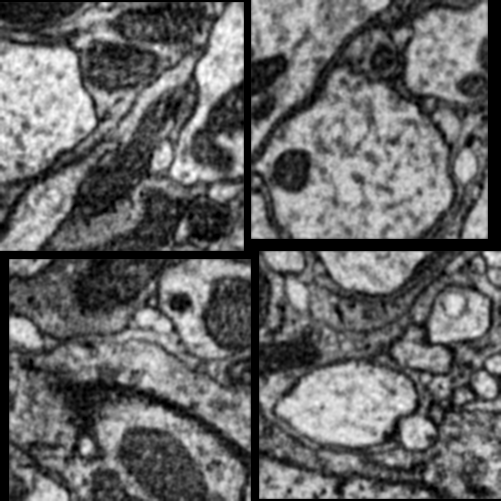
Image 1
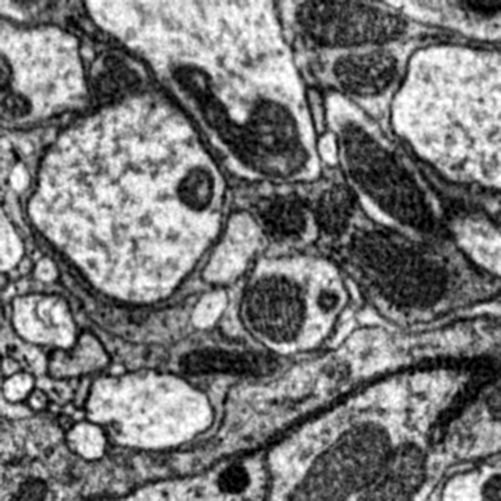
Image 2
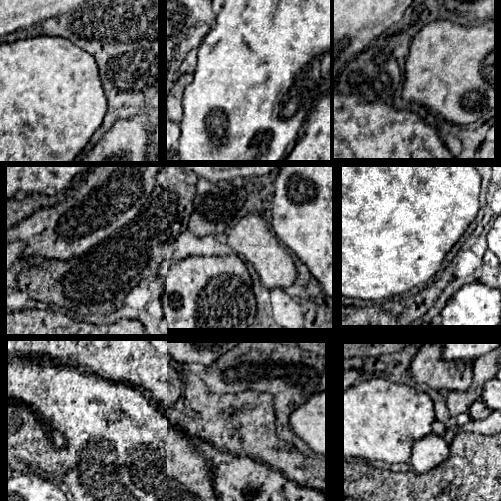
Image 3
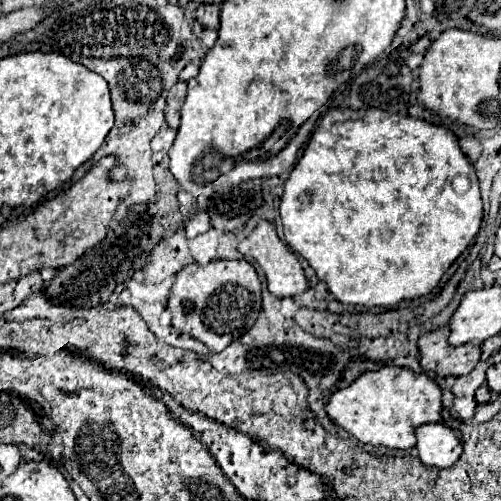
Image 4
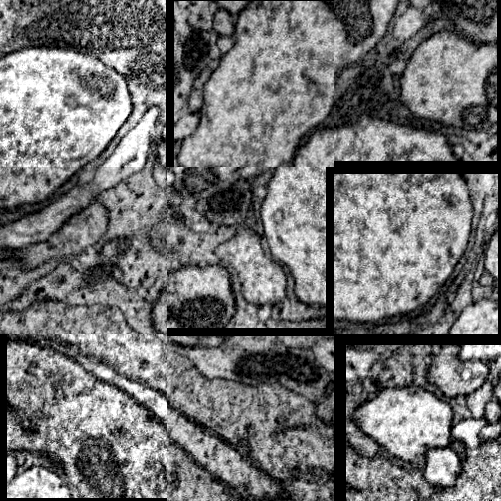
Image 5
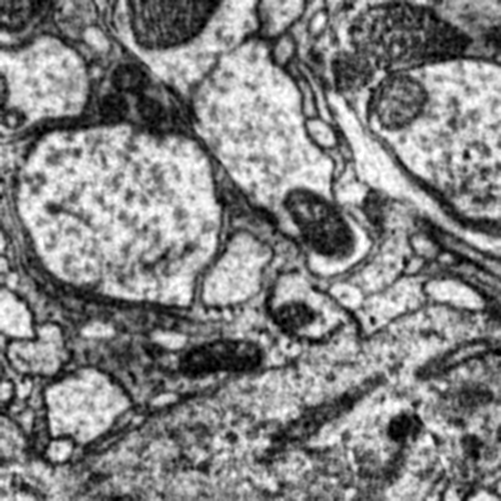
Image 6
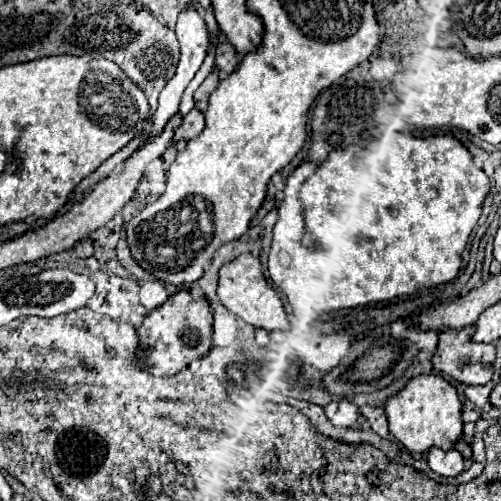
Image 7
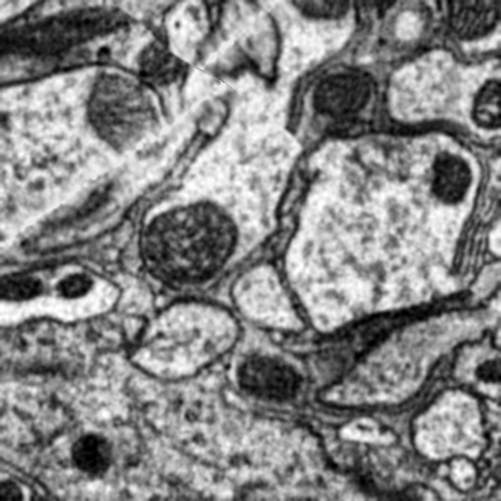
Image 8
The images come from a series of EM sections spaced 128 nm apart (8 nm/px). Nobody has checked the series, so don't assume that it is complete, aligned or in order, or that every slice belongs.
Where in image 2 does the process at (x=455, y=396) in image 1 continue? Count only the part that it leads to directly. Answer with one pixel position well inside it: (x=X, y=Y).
(x=37, y=401)

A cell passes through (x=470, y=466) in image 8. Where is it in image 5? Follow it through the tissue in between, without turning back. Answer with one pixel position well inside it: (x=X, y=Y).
(x=442, y=465)

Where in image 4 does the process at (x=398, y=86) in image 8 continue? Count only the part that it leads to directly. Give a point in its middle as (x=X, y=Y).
(x=477, y=80)

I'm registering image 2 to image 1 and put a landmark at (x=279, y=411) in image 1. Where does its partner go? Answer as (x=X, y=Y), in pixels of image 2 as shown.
(x=229, y=414)

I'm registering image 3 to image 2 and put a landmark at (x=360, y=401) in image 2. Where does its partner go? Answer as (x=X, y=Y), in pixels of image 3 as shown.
(x=147, y=408)

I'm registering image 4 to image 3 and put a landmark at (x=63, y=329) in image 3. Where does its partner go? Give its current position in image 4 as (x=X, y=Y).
(x=48, y=337)

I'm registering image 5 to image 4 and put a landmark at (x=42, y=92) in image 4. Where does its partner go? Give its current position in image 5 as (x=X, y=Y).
(x=50, y=85)

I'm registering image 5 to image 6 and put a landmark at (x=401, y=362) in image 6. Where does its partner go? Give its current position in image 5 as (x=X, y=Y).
(x=113, y=349)

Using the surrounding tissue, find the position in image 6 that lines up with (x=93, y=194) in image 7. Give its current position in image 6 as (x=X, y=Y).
(x=411, y=198)

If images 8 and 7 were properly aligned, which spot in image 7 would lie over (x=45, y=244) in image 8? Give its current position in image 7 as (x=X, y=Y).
(x=27, y=247)

